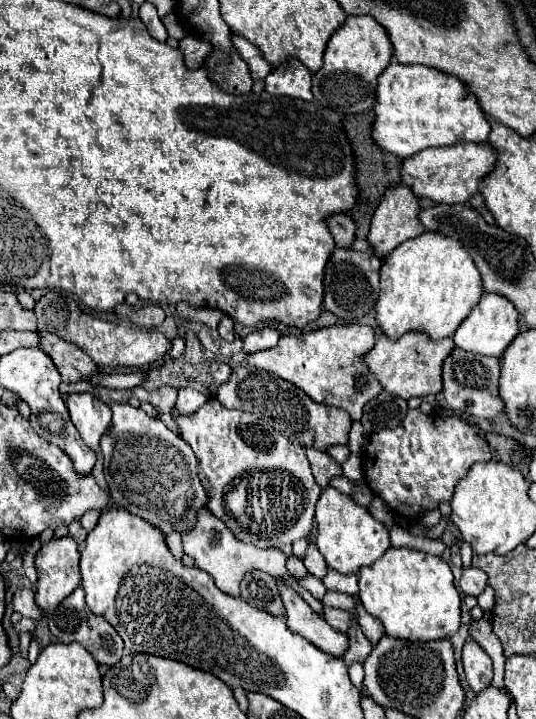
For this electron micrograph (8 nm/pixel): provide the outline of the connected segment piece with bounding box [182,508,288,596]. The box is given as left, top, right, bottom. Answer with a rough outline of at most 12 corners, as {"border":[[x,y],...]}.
{"border":[[208,508],[182,532],[184,552],[226,594],[246,572],[288,570],[280,548],[240,542]]}

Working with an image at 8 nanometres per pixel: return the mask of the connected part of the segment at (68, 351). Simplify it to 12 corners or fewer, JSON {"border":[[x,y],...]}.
{"border":[[38,334],[62,382],[96,374],[98,366],[76,344]]}

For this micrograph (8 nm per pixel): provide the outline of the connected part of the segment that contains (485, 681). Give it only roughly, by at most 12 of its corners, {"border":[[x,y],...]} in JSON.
{"border":[[470,636],[462,648],[474,692],[492,682],[492,660]]}

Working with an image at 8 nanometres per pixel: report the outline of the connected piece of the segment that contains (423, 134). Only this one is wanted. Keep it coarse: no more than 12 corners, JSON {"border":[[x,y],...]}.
{"border":[[392,62],[378,78],[372,138],[400,158],[490,120],[460,78]]}

